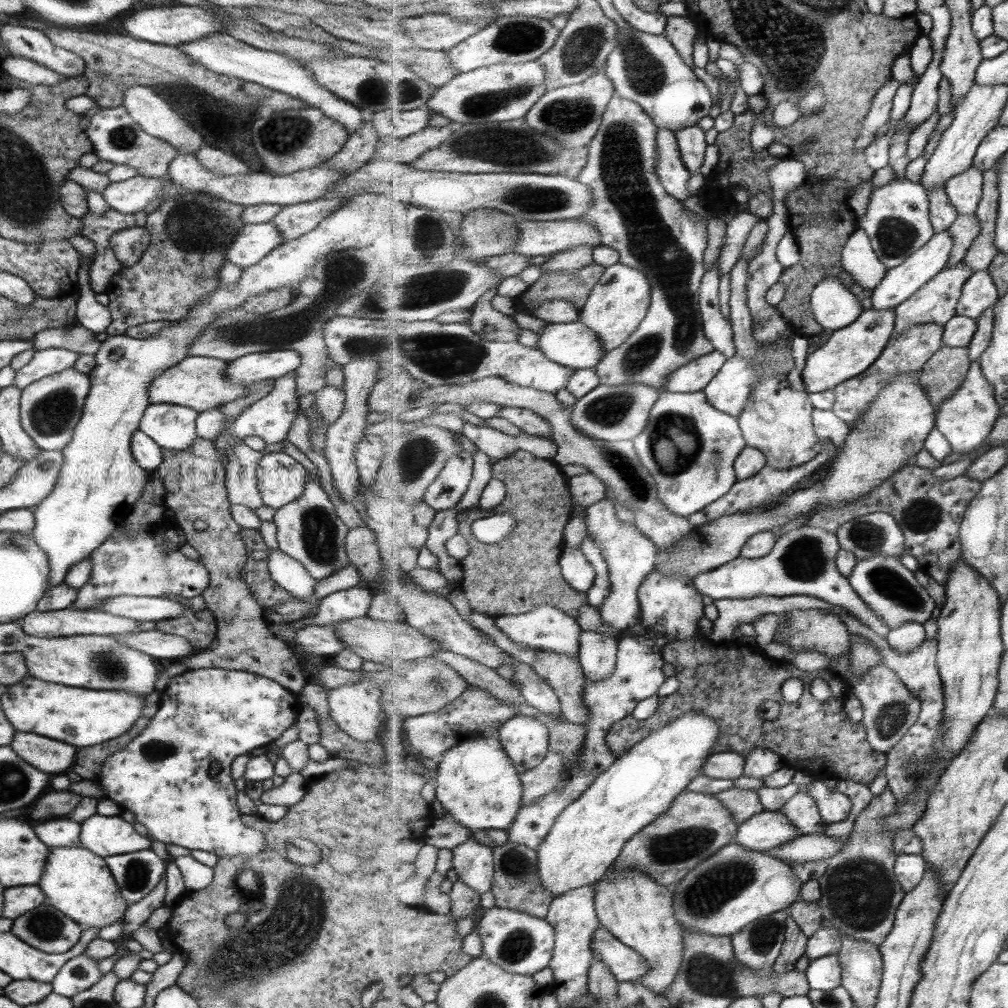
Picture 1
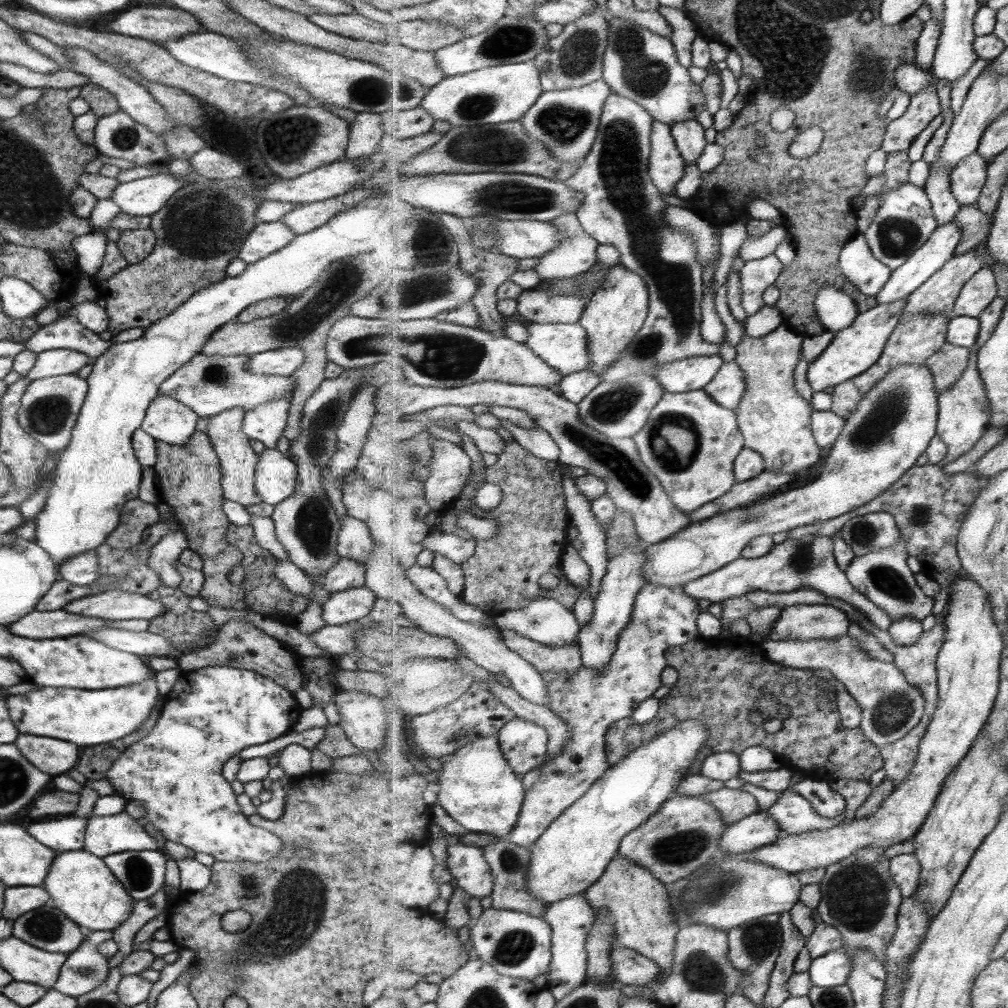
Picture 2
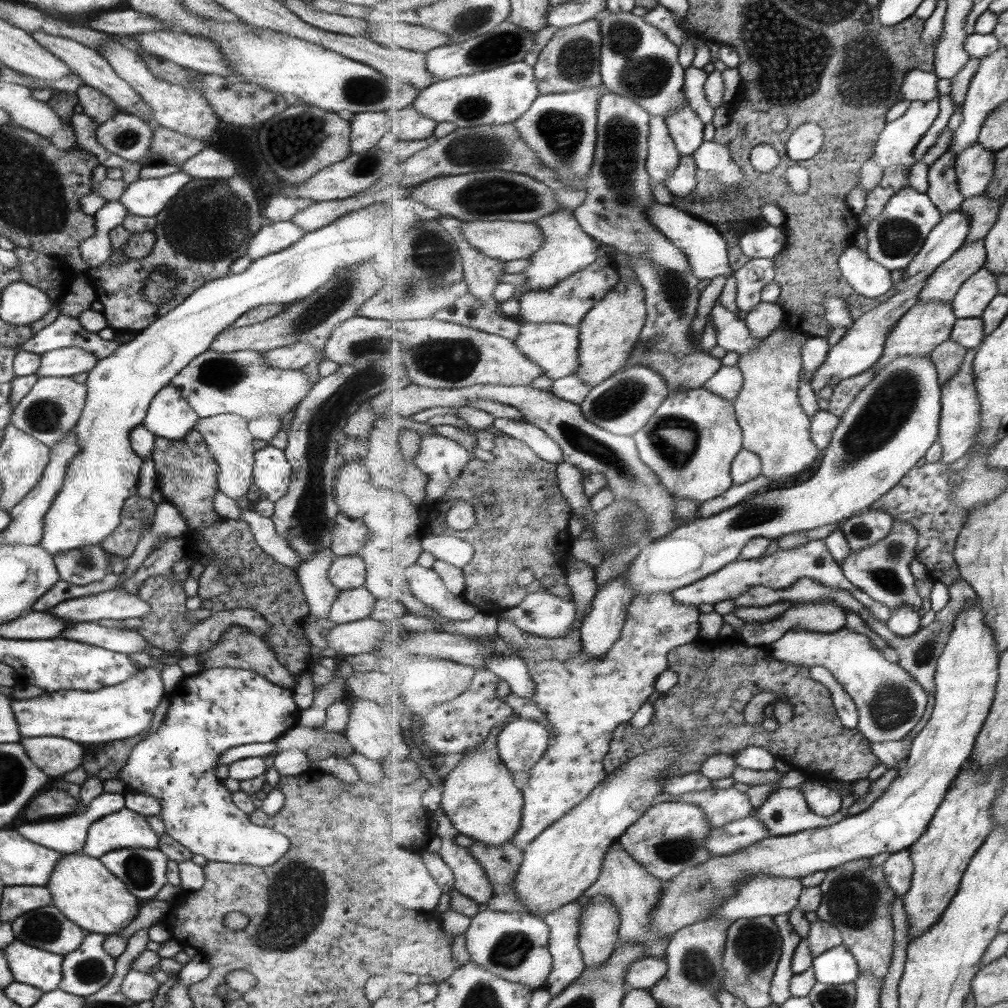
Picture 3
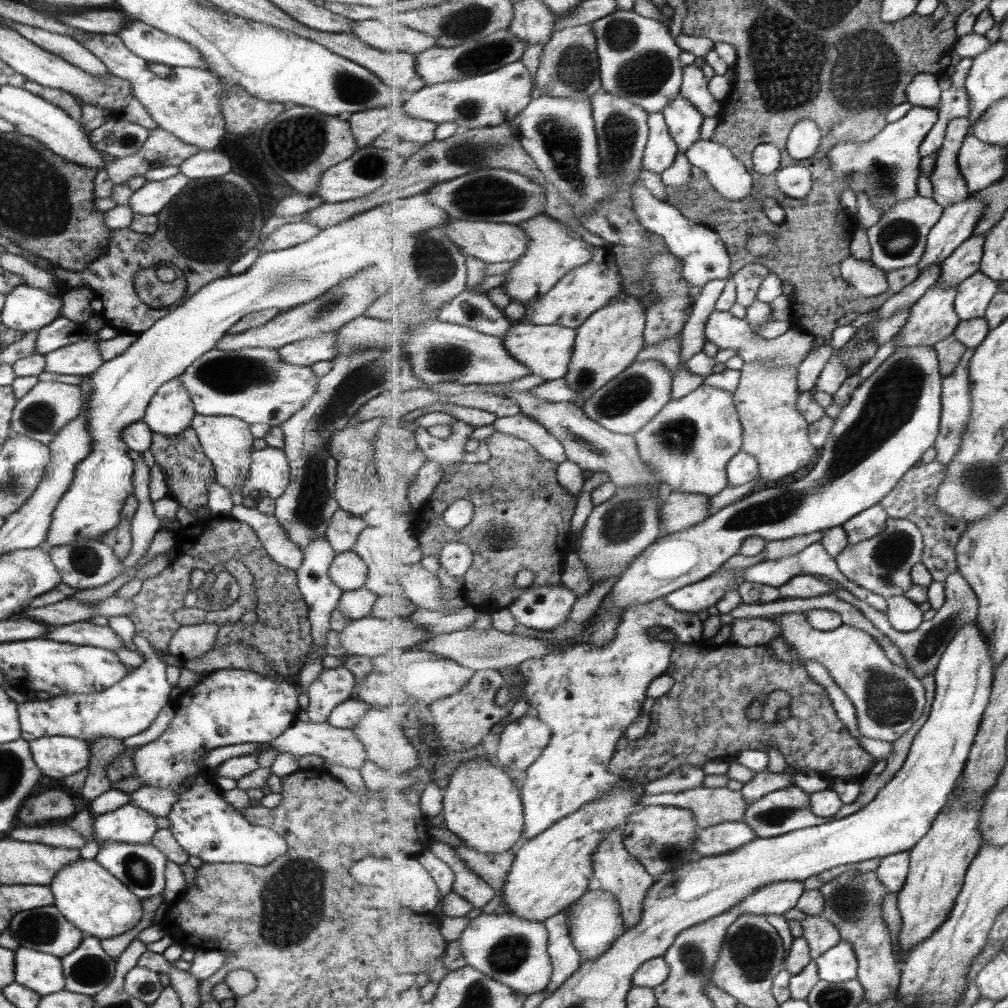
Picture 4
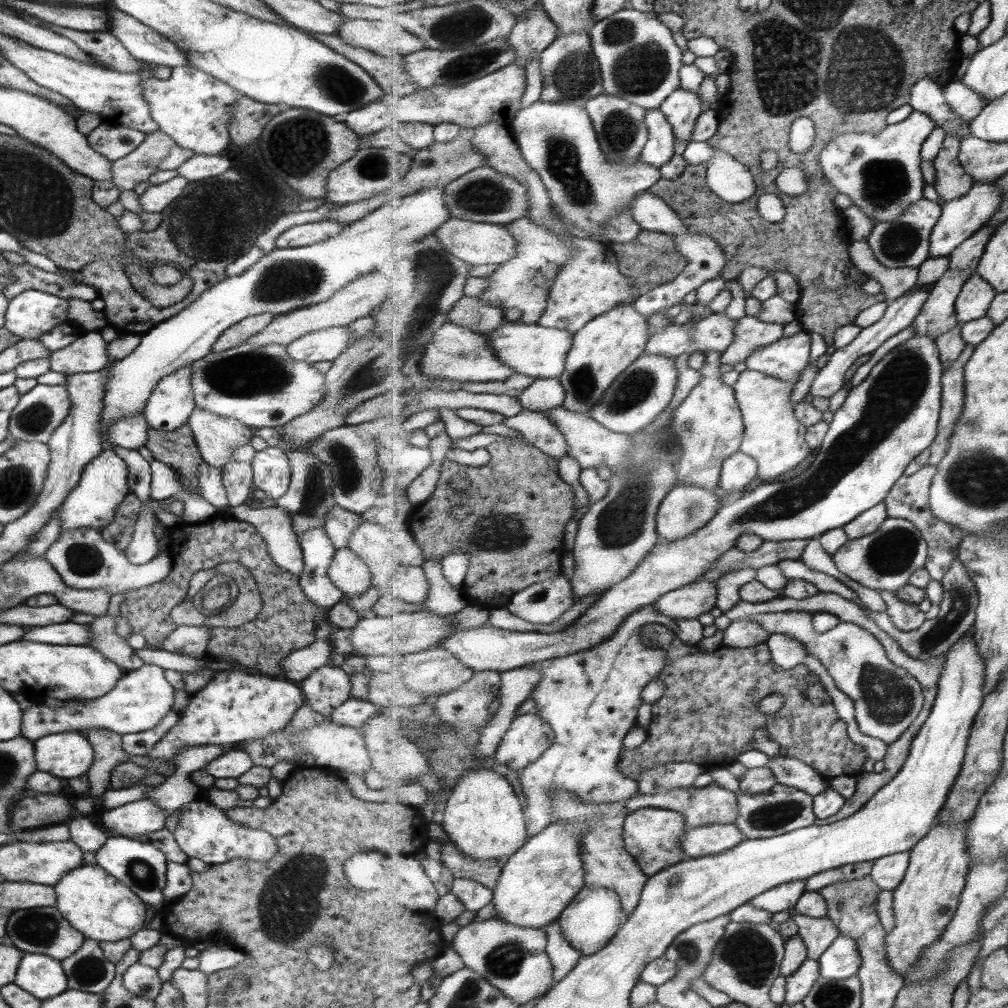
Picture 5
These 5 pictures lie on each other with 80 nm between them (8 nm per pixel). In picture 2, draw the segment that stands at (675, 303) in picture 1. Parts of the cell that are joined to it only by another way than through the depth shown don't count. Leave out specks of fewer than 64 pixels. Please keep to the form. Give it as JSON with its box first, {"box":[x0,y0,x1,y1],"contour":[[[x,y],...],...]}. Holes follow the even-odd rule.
{"box":[566,93,721,382],"contour":[[[613,93],[602,112],[602,123],[591,154],[587,155],[576,174],[566,180],[567,184],[586,195],[581,210],[576,213],[585,232],[600,244],[615,246],[622,254],[620,262],[625,268],[640,274],[649,287],[650,315],[638,336],[604,372],[603,381],[607,382],[617,382],[626,376],[639,373],[655,376],[653,370],[659,365],[696,356],[713,356],[721,350],[719,344],[711,344],[711,341],[703,339],[702,336],[702,298],[705,282],[694,236],[690,236],[684,230],[676,230],[666,221],[666,208],[671,205],[667,203],[667,198],[663,197],[662,190],[656,186],[650,175],[653,131],[654,117],[643,105]]]}

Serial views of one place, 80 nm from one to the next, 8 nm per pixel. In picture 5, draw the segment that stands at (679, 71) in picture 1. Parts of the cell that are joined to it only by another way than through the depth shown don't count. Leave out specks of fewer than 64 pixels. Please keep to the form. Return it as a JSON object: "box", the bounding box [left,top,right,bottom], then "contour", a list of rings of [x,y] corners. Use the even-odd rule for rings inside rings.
{"box":[589,7,685,110],"contour":[[[628,7],[605,18],[605,20],[595,22],[590,27],[589,34],[595,57],[597,57],[602,70],[604,93],[626,98],[632,104],[649,110],[661,108],[667,98],[680,89],[679,70],[684,65],[685,50],[679,47],[674,32],[666,24],[663,24],[658,16]]]}

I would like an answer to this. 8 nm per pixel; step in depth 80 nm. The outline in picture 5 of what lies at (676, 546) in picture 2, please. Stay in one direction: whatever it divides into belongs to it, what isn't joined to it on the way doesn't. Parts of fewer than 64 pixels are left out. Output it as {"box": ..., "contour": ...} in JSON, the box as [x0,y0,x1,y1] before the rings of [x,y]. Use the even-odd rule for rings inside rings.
{"box":[441,335,944,673],"contour":[[[916,335],[894,348],[893,352],[886,354],[873,367],[871,374],[858,387],[849,390],[843,406],[834,412],[830,429],[823,444],[816,450],[814,461],[801,476],[797,476],[795,480],[777,482],[777,484],[763,482],[752,491],[723,504],[718,510],[718,515],[693,535],[681,538],[675,543],[661,541],[647,555],[647,559],[635,569],[631,577],[605,591],[603,598],[597,600],[585,612],[585,616],[581,616],[567,630],[551,634],[521,632],[486,623],[480,627],[457,630],[456,634],[450,636],[441,647],[451,651],[474,672],[495,670],[501,673],[525,667],[527,664],[585,652],[609,640],[622,623],[626,622],[627,617],[633,615],[635,611],[657,602],[671,591],[697,582],[703,573],[714,568],[715,562],[721,558],[721,555],[731,548],[737,548],[739,537],[745,534],[755,534],[764,540],[771,541],[813,539],[835,528],[845,527],[862,512],[883,503],[891,492],[891,488],[904,475],[907,466],[934,443],[938,435],[942,411],[944,369],[938,344],[929,336]]]}

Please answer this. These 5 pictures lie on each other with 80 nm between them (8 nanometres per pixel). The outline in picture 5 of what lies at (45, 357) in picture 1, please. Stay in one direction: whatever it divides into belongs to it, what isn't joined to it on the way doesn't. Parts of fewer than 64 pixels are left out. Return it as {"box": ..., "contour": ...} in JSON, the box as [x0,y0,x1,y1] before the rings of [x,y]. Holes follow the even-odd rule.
{"box":[49,331,109,375],"contour":[[[86,331],[65,348],[50,352],[49,368],[53,372],[68,375],[78,372],[97,372],[109,365],[107,343],[99,332]]]}

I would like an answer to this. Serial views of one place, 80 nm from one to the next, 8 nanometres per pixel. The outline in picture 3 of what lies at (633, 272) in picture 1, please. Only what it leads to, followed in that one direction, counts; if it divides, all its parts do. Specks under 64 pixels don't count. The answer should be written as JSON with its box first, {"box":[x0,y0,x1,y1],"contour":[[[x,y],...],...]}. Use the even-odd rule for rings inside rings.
{"box":[574,280,647,388],"contour":[[[620,280],[614,290],[603,300],[600,300],[586,314],[580,327],[581,354],[579,368],[574,372],[575,376],[582,378],[591,388],[595,388],[609,380],[615,373],[620,372],[631,358],[631,352],[638,344],[639,336],[647,324],[646,290],[639,280]]]}

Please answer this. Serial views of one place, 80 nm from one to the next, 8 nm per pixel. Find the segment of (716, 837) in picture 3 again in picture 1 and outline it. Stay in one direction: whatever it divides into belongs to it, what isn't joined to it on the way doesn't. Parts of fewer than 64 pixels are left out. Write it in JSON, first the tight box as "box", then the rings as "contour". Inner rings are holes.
{"box":[734,811,803,852],"contour":[[[765,811],[761,814],[755,814],[750,820],[741,823],[734,842],[751,850],[767,852],[771,848],[782,847],[783,844],[790,843],[801,835],[803,835],[802,830],[799,830],[787,815],[783,815],[783,812]]]}

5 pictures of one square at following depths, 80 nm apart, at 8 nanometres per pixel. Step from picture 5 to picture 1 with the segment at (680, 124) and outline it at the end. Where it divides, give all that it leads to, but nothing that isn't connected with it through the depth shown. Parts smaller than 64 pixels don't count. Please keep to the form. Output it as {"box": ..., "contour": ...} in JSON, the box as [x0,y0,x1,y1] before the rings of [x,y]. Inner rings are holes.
{"box":[675,125,710,175],"contour":[[[698,125],[689,126],[689,128],[683,128],[679,132],[675,133],[678,140],[679,154],[681,155],[681,160],[686,164],[686,167],[691,173],[701,173],[706,175],[705,172],[701,171],[701,166],[705,162],[706,150],[710,145],[706,141],[706,131],[700,128]]]}

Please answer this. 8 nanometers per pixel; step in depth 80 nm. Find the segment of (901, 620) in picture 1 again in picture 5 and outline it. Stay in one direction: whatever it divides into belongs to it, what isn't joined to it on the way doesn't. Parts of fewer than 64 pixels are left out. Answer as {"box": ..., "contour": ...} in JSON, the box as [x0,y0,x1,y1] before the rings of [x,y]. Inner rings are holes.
{"box":[834,518,928,592],"contour":[[[887,518],[879,528],[878,532],[870,536],[863,536],[859,540],[849,540],[837,554],[834,555],[835,563],[838,565],[839,571],[849,576],[852,580],[863,584],[865,587],[874,588],[878,591],[897,592],[899,589],[906,587],[912,582],[914,574],[925,568],[928,558],[928,543],[919,531],[919,527],[915,526],[910,520],[904,518]]]}

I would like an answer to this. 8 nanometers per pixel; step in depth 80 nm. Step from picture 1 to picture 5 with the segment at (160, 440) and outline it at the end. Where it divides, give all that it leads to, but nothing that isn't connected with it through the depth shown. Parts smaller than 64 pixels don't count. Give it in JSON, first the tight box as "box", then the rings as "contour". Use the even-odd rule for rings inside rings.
{"box":[141,365,194,431],"contour":[[[183,365],[153,386],[141,412],[149,427],[172,431],[186,422],[194,407],[191,375],[190,365]]]}

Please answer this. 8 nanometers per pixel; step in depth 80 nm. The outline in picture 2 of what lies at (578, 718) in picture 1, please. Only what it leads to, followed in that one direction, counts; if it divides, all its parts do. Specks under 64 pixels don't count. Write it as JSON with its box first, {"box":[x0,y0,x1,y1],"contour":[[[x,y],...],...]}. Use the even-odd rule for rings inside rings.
{"box":[501,628,583,676],"contour":[[[501,628],[504,643],[528,660],[539,670],[539,673],[553,672],[573,676],[583,668],[582,652],[579,642],[563,646],[549,646],[523,636],[515,630]]]}

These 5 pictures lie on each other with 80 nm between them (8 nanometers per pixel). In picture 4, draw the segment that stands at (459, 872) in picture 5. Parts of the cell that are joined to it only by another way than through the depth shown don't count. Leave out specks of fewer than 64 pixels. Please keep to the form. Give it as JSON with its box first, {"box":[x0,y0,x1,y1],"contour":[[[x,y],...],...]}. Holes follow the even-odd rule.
{"box":[456,844,516,892],"contour":[[[463,844],[456,847],[456,851],[458,856],[461,856],[470,868],[474,869],[474,872],[487,881],[487,884],[493,886],[497,892],[503,892],[502,888],[506,886],[507,875],[514,867],[516,853],[513,849],[501,854],[485,854],[479,852],[476,847]]]}

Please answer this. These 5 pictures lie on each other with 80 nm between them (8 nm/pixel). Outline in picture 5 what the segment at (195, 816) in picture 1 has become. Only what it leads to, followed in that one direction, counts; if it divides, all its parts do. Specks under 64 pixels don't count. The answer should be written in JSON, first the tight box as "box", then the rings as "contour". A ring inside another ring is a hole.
{"box":[147,669,304,865],"contour":[[[231,669],[219,671],[208,684],[201,690],[188,695],[188,705],[178,717],[176,726],[171,727],[161,740],[147,753],[155,760],[170,760],[174,765],[174,752],[177,747],[185,745],[221,745],[241,742],[244,740],[262,737],[275,732],[275,729],[283,728],[283,725],[292,717],[292,714],[304,705],[304,698],[301,690],[288,681],[275,680],[272,676],[265,676],[247,670]],[[200,789],[200,794],[192,802],[184,804],[178,816],[178,824],[172,832],[177,846],[188,856],[197,858],[208,865],[223,864],[228,860],[243,857],[254,861],[269,860],[276,854],[275,841],[271,835],[262,830],[247,829],[229,821],[221,809],[207,800],[205,790]]]}

